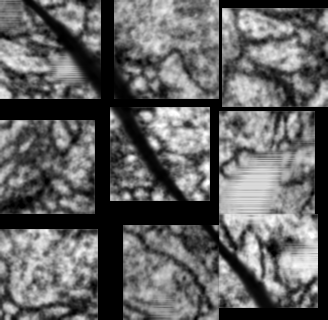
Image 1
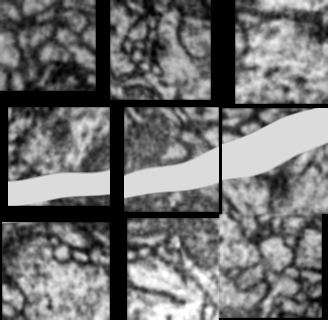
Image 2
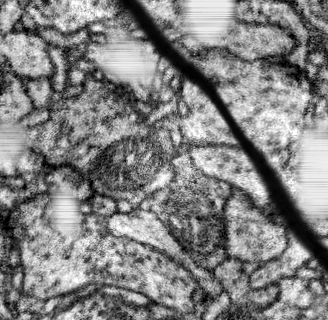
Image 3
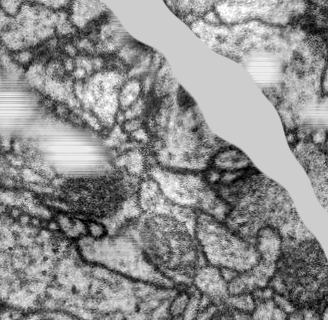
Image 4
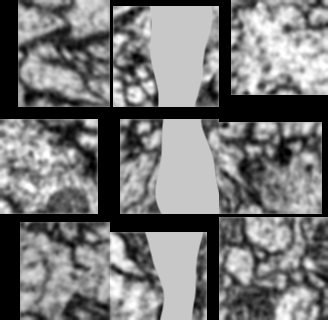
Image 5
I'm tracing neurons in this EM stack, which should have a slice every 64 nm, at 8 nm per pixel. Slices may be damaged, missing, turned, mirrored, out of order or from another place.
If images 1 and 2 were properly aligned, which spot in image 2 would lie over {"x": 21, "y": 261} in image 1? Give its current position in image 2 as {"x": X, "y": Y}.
{"x": 33, "y": 293}

